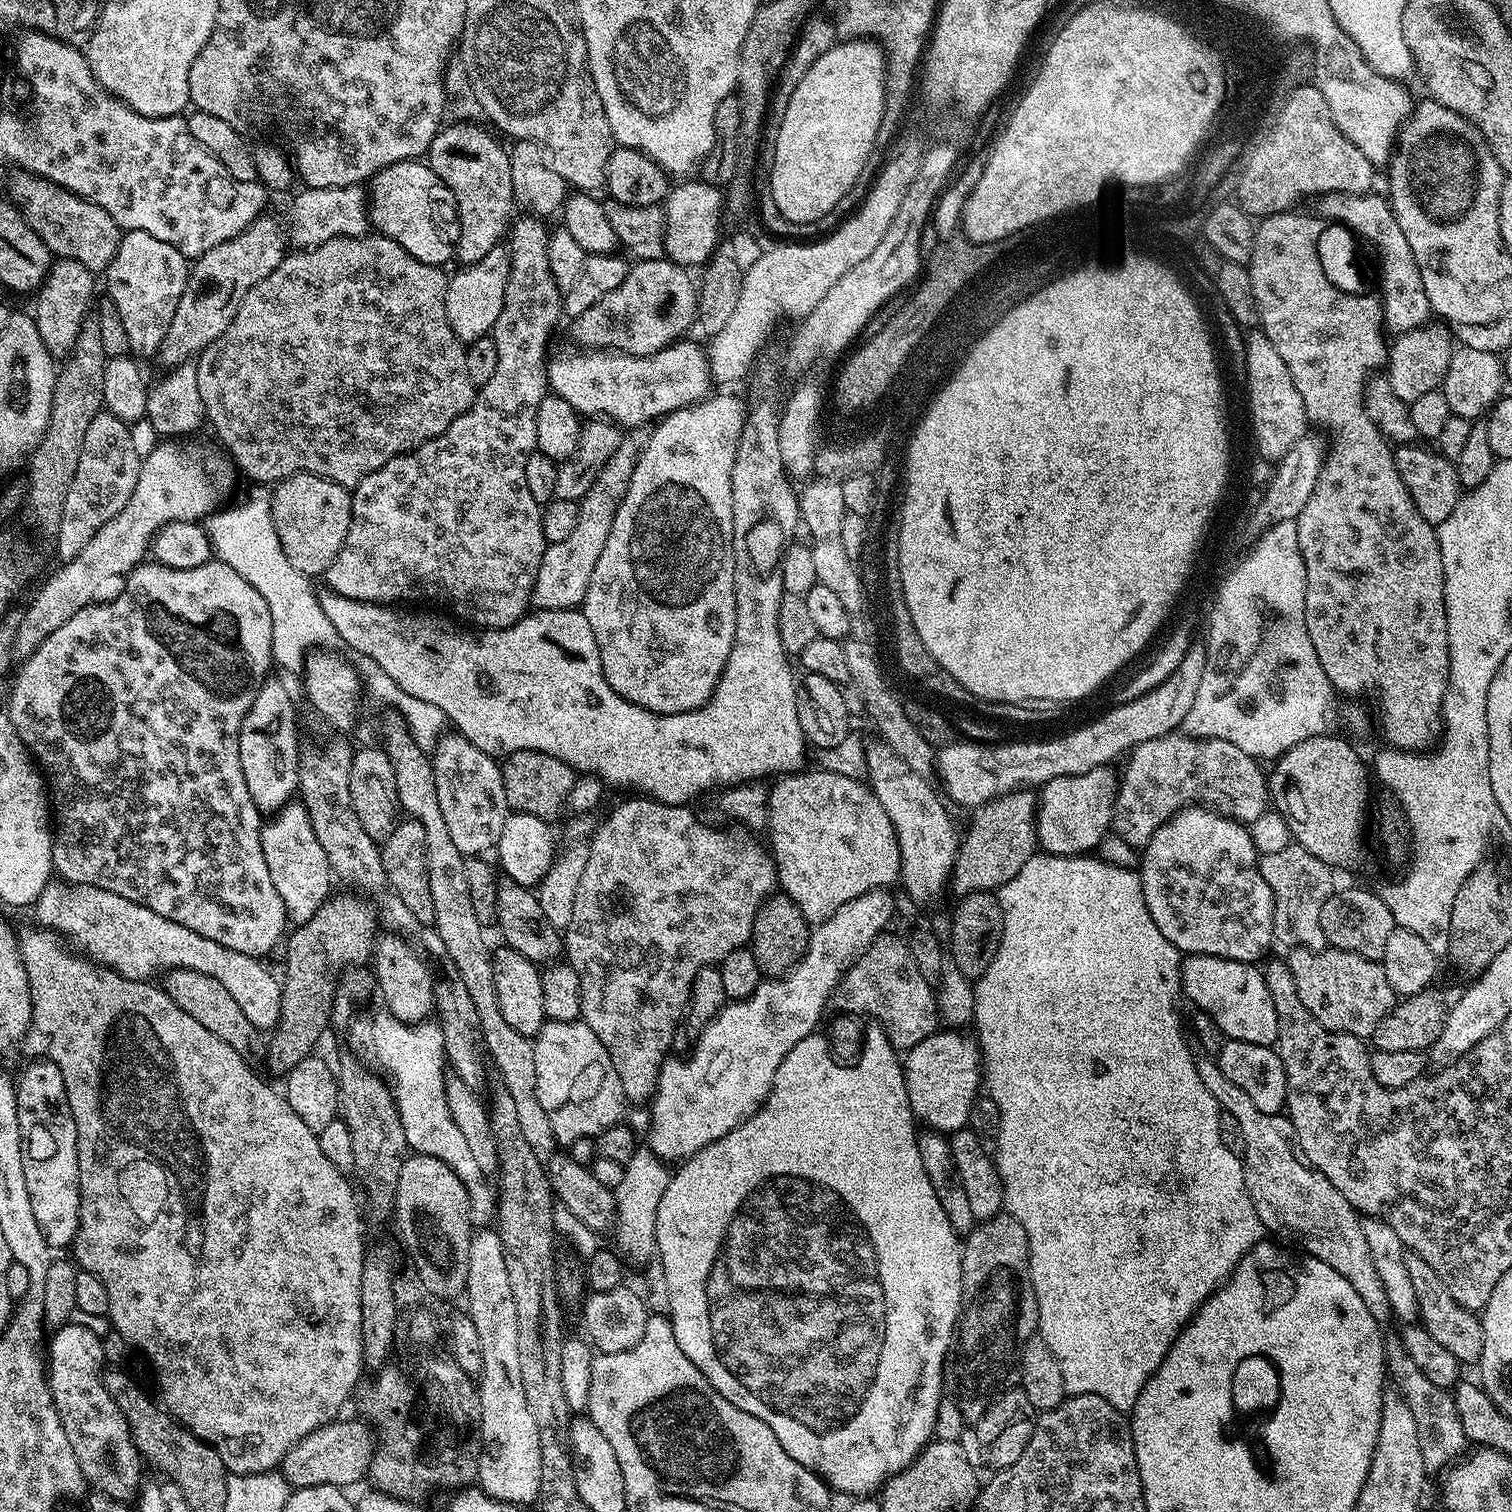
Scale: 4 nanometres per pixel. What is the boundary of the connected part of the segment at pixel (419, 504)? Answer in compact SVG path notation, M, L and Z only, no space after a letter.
M524 214L521 215L520 221L517 219L510 228L510 240L512 236L512 244L510 243L510 255L512 261L510 262L510 278L506 282L506 298L502 302L502 314L498 314L498 322L494 322L490 337L492 338L495 349L497 351L497 365L494 369L494 376L490 378L488 382L478 388L476 393L476 401L473 402L471 408L468 411L461 414L458 418L454 418L454 422L450 422L450 426L442 434L438 434L438 438L433 440L427 440L422 446L418 446L414 452L403 452L400 456L390 458L390 462L386 462L386 466L382 466L378 470L374 470L368 476L362 478L360 485L354 489L351 489L352 493L352 521L350 522L350 530L346 534L346 542L342 542L342 550L338 550L338 558L334 558L334 562L329 566L326 573L326 581L328 580L327 587L331 591L342 594L346 598L351 600L361 600L362 602L370 602L371 604L387 604L389 606L399 605L399 600L433 600L436 604L441 604L444 609L447 610L453 617L459 618L465 625L475 626L480 630L487 630L490 628L505 628L511 624L516 624L523 618L524 615L529 611L530 605L532 604L532 587L534 582L538 578L538 566L542 566L542 558L544 557L544 550L546 547L546 541L542 534L542 518L544 517L542 511L542 505L536 501L530 490L526 486L526 458L530 458L530 454L536 451L536 435L538 434L538 406L542 402L542 398L549 395L550 389L548 387L548 362L550 359L550 351L548 352L548 343L552 340L552 331L556 328L556 323L562 320L562 290L554 282L554 278L550 274L550 258L548 257L548 238L550 235L549 229L544 229L545 221L537 218L535 215Z

